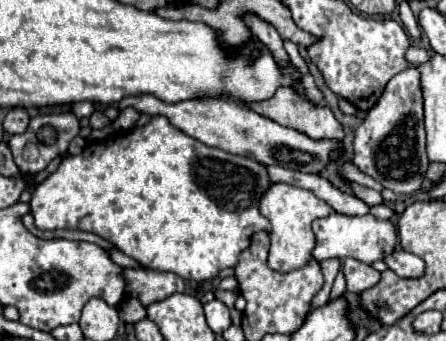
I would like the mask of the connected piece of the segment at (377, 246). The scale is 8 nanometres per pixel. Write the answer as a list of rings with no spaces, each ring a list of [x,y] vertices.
[[[332,212],[328,218],[314,220],[312,224],[314,234],[316,234],[316,248],[314,248],[314,258],[318,262],[328,260],[328,258],[356,258],[366,264],[374,264],[376,260],[384,260],[388,254],[396,250],[396,228],[390,220],[378,220],[372,214],[366,216],[344,216],[338,212]]]

